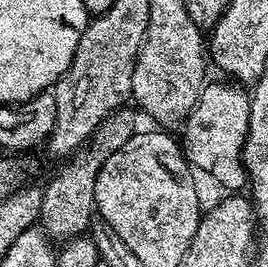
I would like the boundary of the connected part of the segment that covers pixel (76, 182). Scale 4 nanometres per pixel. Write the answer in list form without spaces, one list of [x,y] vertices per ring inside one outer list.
[[[121,108],[113,114],[107,114],[98,124],[98,128],[92,133],[86,145],[75,151],[63,163],[65,166],[57,172],[56,178],[46,182],[39,225],[49,239],[67,240],[83,235],[89,229],[90,219],[94,214],[98,172],[102,164],[106,164],[108,157],[118,152],[118,148],[122,148],[122,144],[126,144],[126,140],[130,140],[137,130],[136,118],[128,111],[128,108]]]

